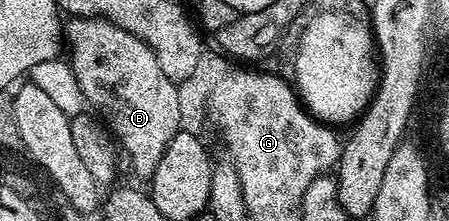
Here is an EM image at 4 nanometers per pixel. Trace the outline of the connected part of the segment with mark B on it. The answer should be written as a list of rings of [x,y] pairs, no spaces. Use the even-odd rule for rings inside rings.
[[[69,17],[62,34],[85,103],[112,131],[117,143],[128,149],[133,172],[144,180],[152,179],[166,144],[181,131],[177,83],[162,72],[158,56],[145,42],[104,18]]]

